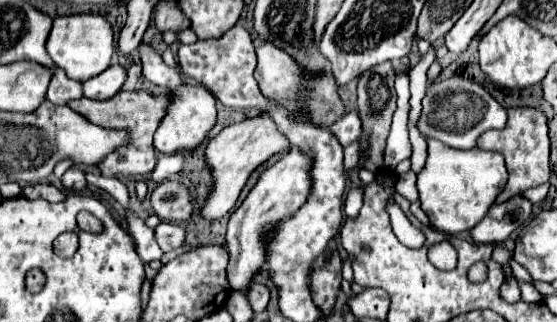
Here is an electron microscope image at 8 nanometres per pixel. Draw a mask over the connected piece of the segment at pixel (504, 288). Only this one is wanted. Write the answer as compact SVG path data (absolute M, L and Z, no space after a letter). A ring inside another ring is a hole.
M514 277L506 279L500 288L500 294L508 302L520 300L520 289Z

